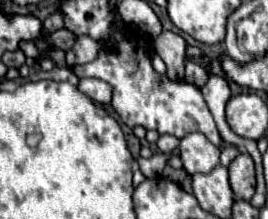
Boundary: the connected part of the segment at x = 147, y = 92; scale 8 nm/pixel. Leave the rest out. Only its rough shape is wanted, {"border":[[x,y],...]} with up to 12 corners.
{"border":[[115,34],[115,50],[75,66],[113,88],[111,106],[183,138],[219,130],[199,88],[153,70],[149,38]]}

